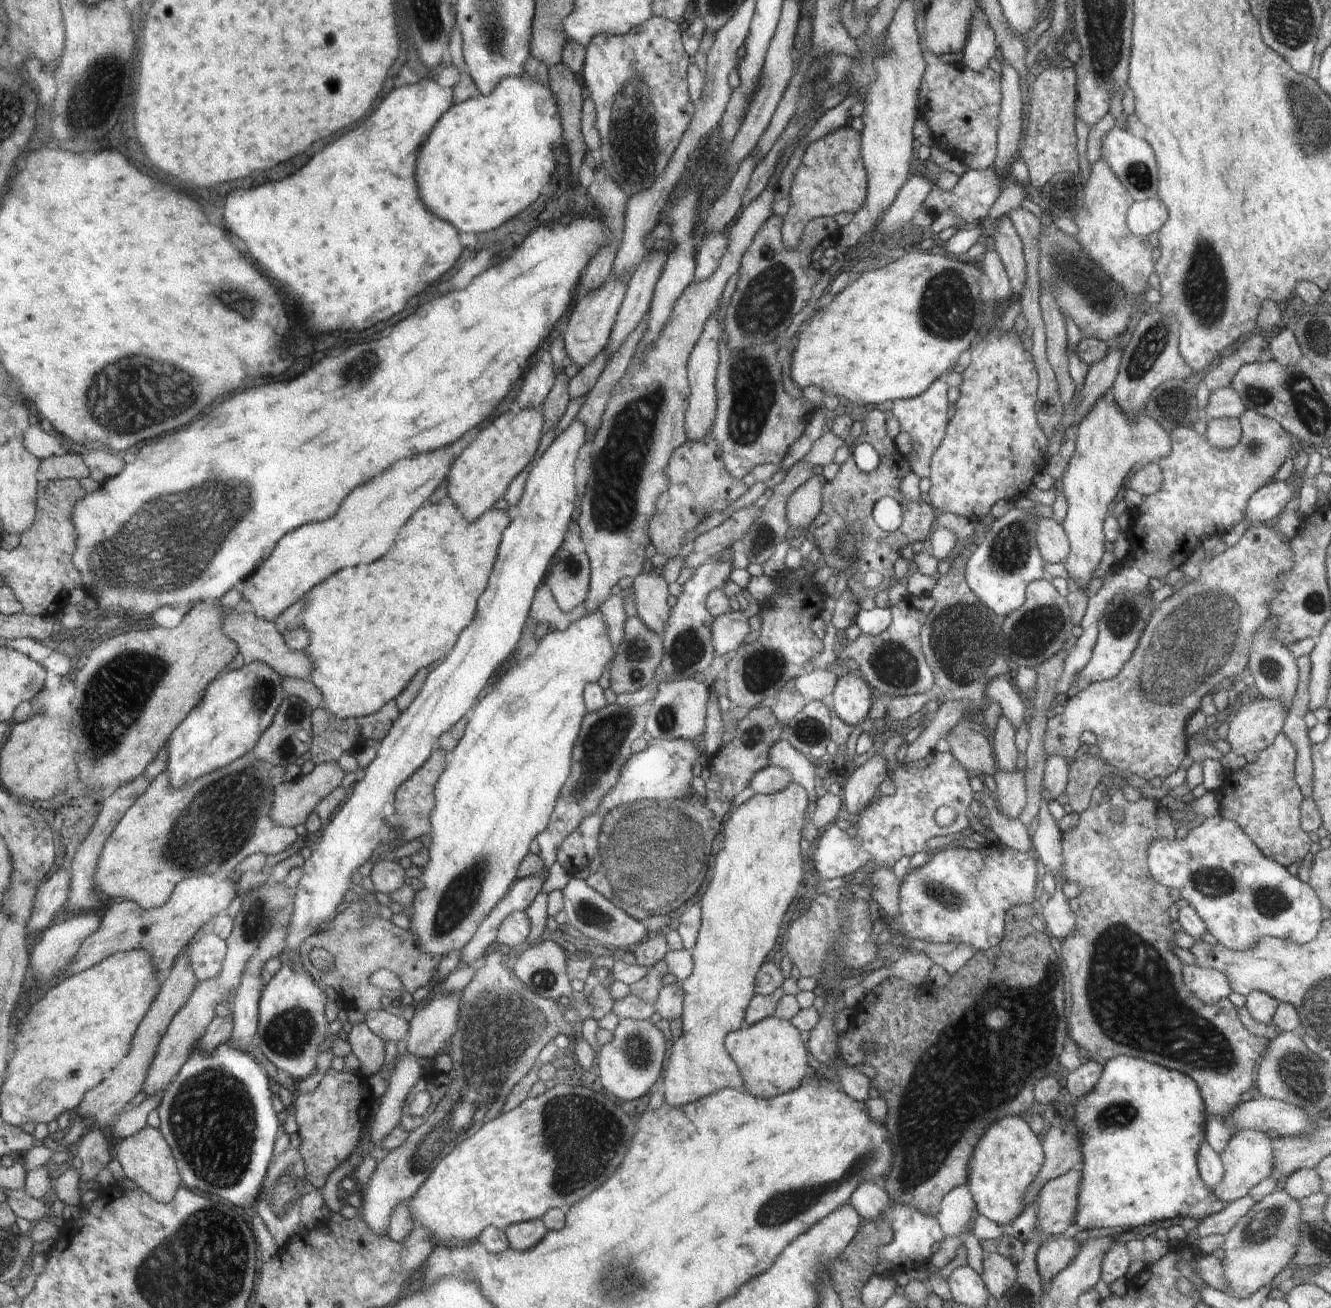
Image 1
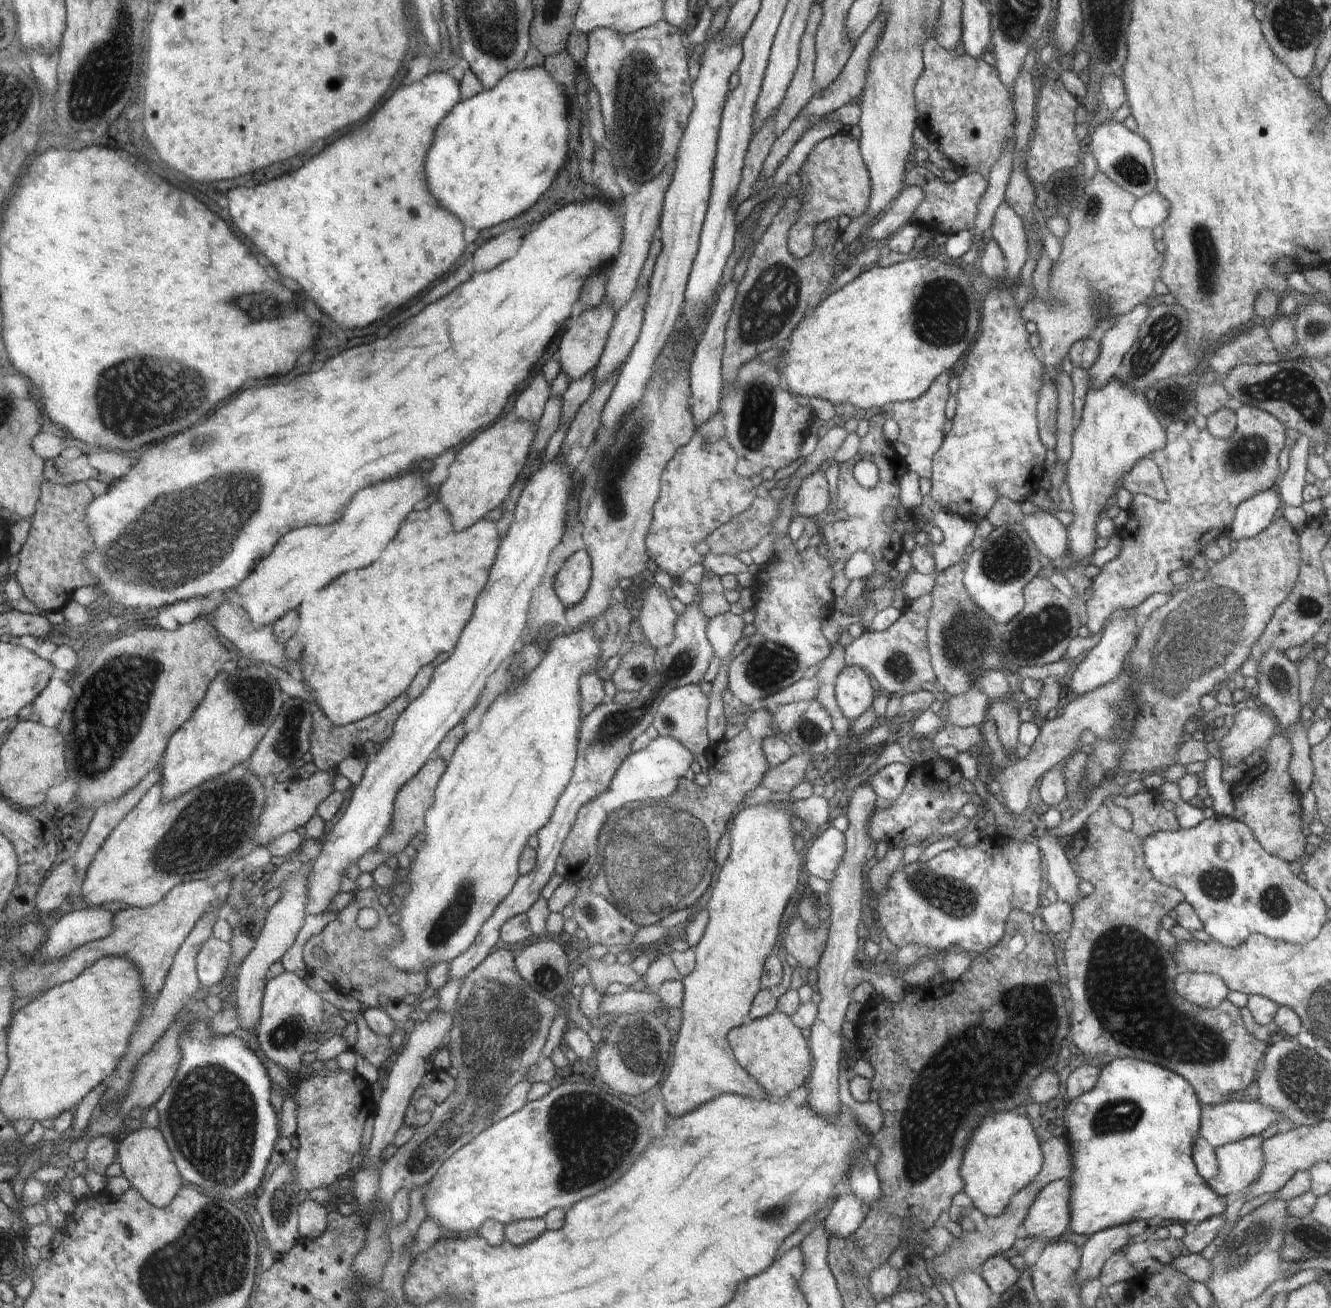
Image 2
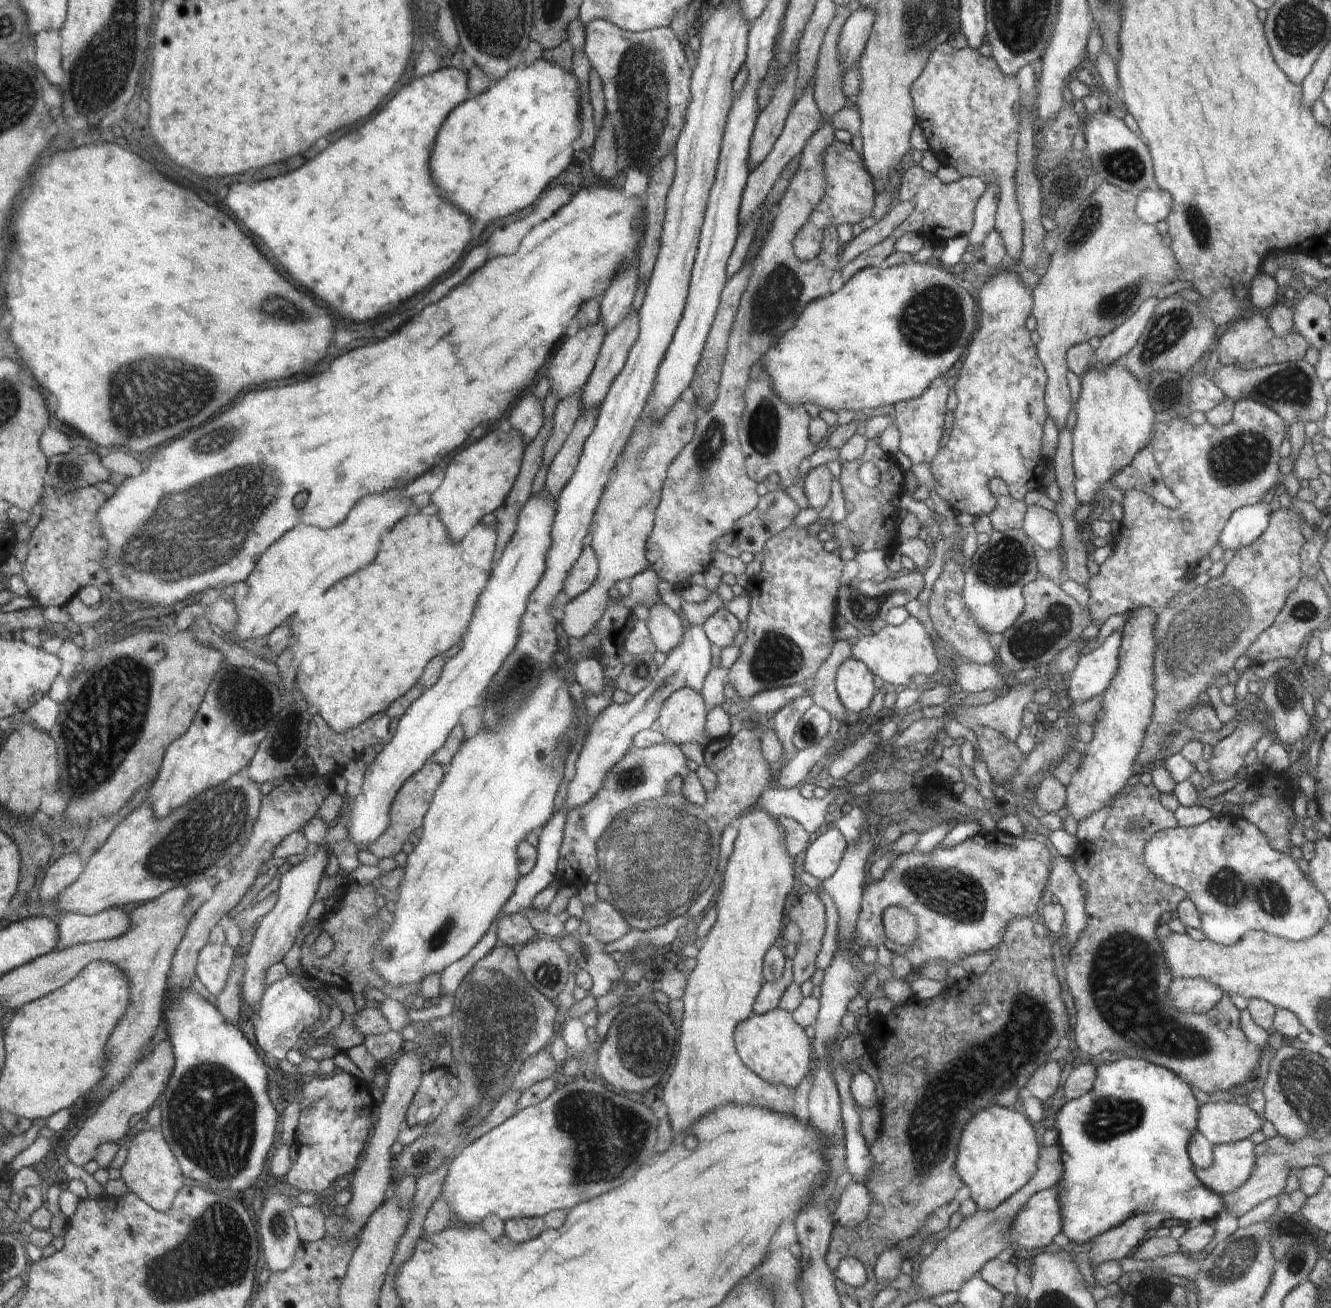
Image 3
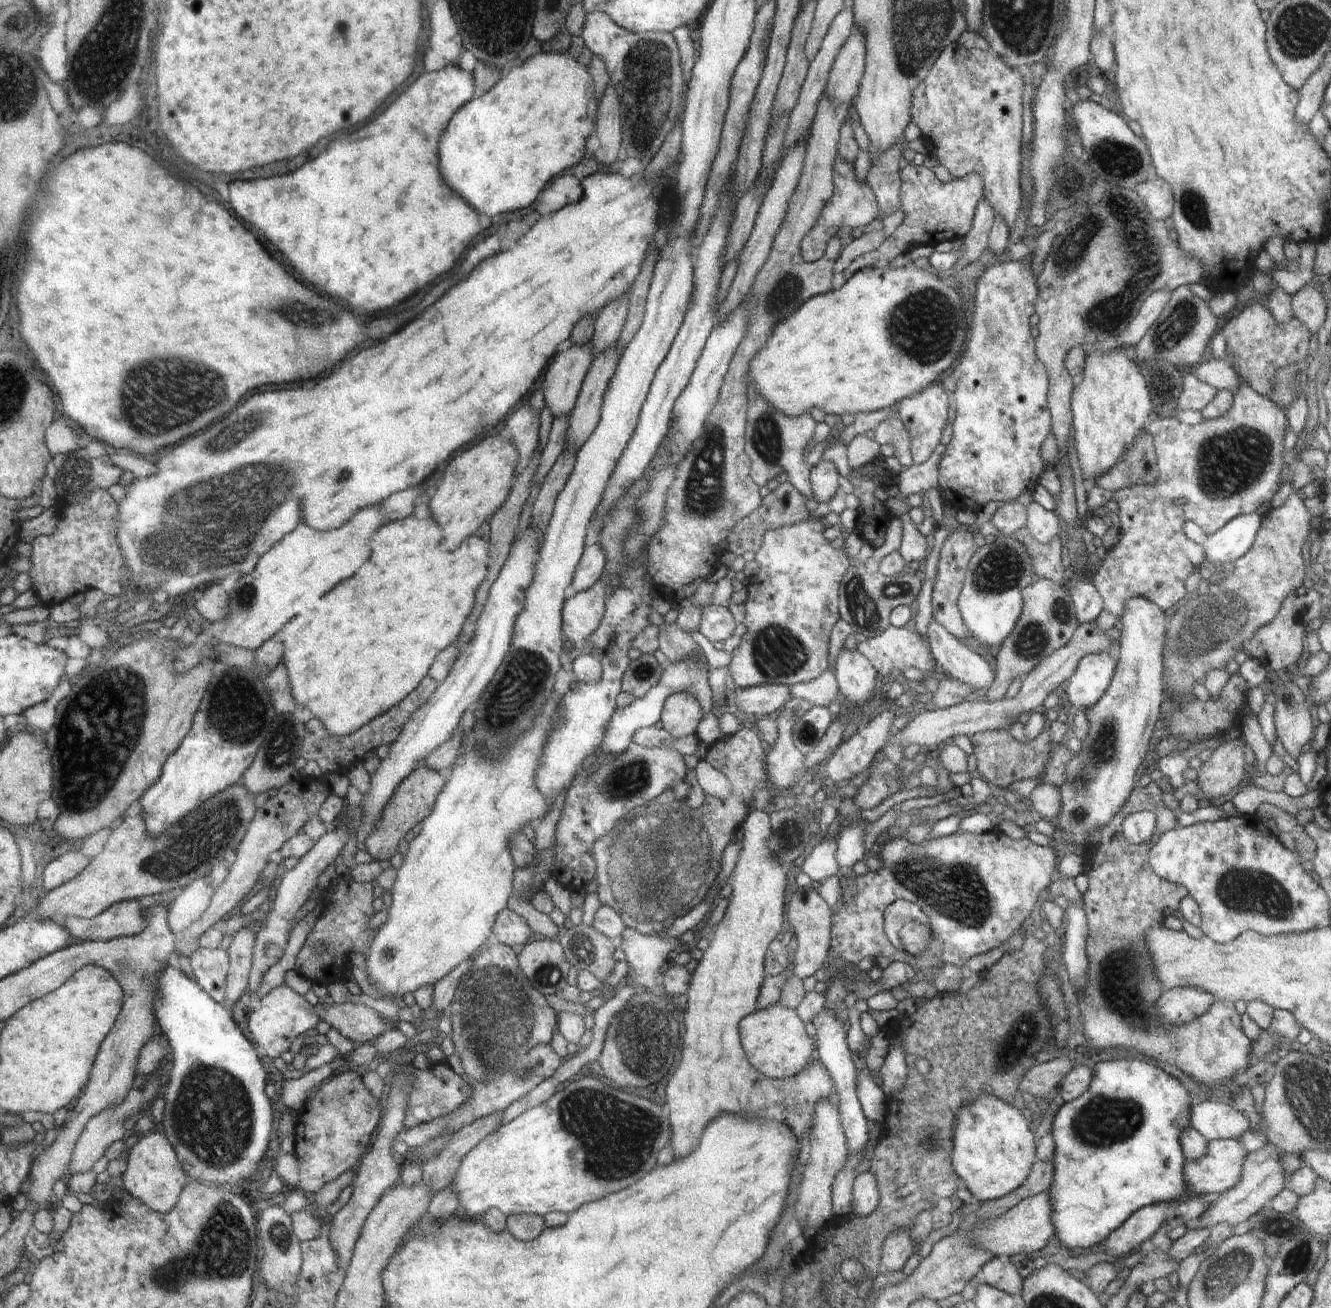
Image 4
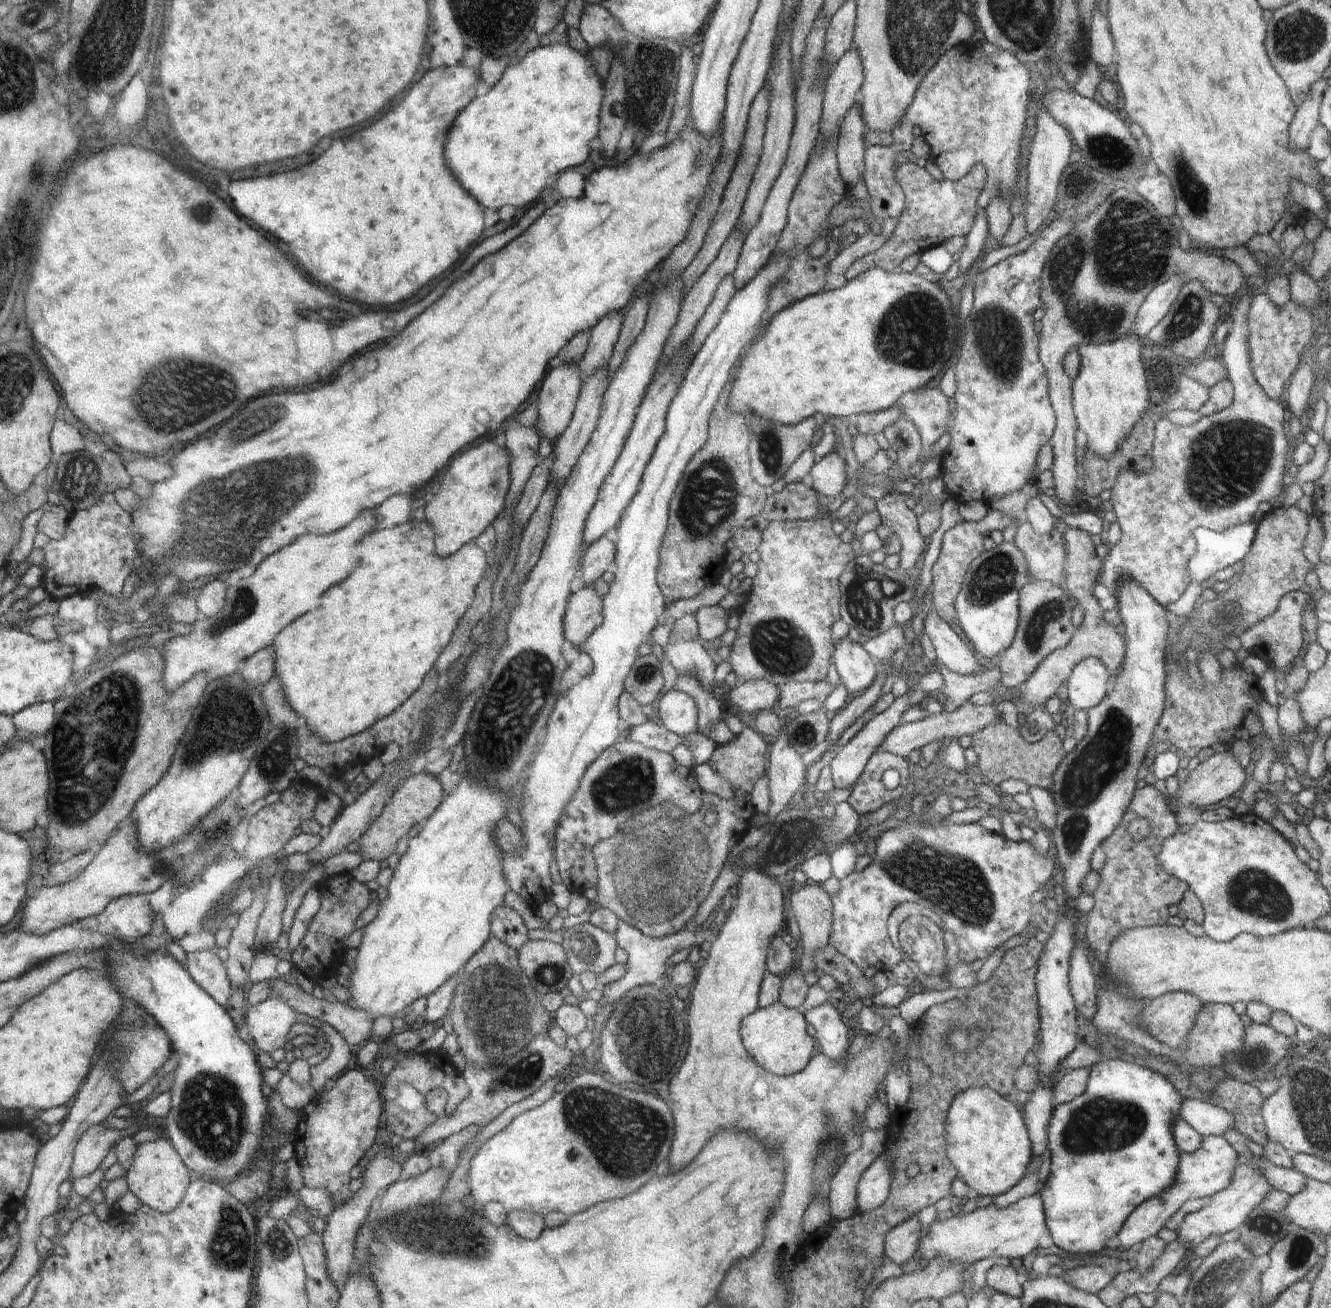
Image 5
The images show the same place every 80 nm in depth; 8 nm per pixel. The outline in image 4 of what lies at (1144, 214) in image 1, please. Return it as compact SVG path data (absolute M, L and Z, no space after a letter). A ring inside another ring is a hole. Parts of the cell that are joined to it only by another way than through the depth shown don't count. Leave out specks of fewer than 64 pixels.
M1155 177L1146 180L1144 184L1138 184L1135 192L1142 198L1142 204L1146 206L1146 212L1150 212L1152 218L1164 221L1172 214L1172 190L1162 178Z

